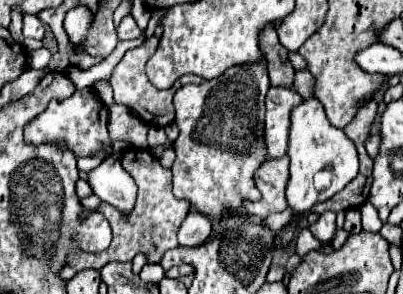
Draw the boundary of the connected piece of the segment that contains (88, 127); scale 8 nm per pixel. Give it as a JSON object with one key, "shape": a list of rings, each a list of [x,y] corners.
{"shape":[[[87,87],[83,91],[75,91],[71,97],[63,101],[51,101],[49,107],[39,113],[33,121],[27,123],[25,129],[25,141],[31,145],[41,145],[41,143],[65,143],[71,153],[81,159],[81,157],[91,157],[99,151],[109,151],[111,149],[111,139],[109,139],[109,111],[105,103],[99,99],[97,91],[93,87]]]}

